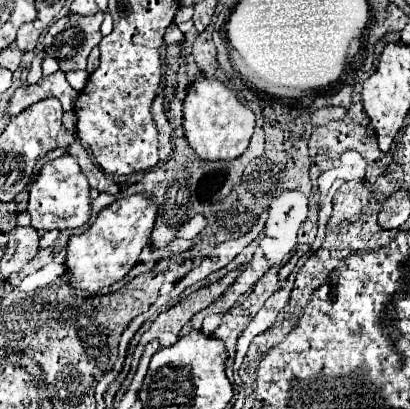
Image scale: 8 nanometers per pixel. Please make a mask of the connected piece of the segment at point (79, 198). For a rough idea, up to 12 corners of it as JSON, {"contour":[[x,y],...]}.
{"contour":[[70,155],[44,163],[30,189],[38,231],[90,219],[88,179]]}

